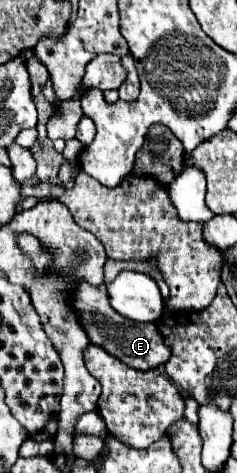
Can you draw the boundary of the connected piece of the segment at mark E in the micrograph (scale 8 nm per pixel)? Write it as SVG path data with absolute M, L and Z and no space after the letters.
M79 283L77 293L73 297L73 307L81 319L81 325L85 327L85 331L89 335L89 341L103 347L117 359L125 361L125 365L139 369L139 371L149 371L149 369L155 369L169 361L171 349L167 347L165 339L157 331L155 323L133 323L133 321L117 315L113 311L113 307L109 307L109 297L105 295L103 289L89 287L89 283Z

